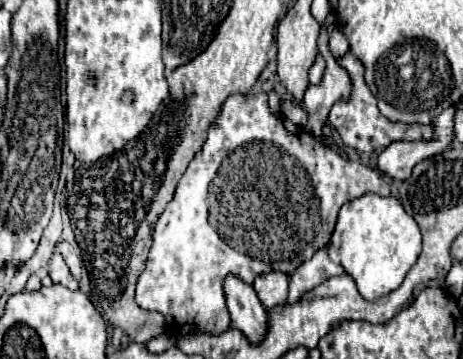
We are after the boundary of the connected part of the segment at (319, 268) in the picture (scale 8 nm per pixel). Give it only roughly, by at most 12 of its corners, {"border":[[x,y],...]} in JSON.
{"border":[[318,249],[290,275],[288,301],[322,281],[342,275],[328,249]]}

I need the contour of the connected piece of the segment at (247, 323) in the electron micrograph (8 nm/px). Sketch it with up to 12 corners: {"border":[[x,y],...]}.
{"border":[[236,275],[224,279],[232,327],[262,341],[266,309],[254,287]]}

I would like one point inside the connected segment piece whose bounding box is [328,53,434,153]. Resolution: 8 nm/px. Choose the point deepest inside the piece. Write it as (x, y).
(358, 120)

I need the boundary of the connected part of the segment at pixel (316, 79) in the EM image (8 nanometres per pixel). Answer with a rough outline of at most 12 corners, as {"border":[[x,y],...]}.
{"border":[[318,55],[310,67],[308,79],[310,85],[318,85],[322,81],[326,63]]}

